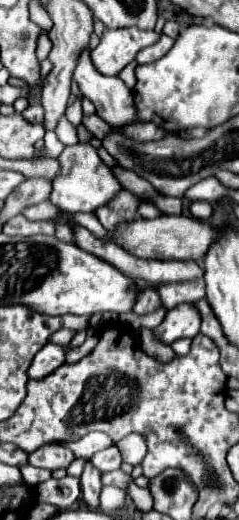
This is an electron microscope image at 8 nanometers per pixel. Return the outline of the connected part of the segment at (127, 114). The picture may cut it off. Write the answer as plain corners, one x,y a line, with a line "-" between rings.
90,48
80,52
72,78
80,86
84,98
94,102
98,116
106,118
110,126
126,126
138,122
132,90
126,88
120,78
100,74
90,60

